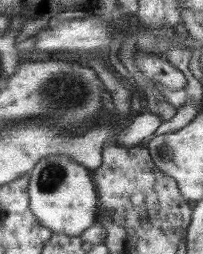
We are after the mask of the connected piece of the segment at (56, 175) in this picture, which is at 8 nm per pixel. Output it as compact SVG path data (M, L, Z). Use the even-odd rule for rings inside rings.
M62 155L43 157L30 173L29 192L34 215L55 233L79 236L99 219L99 195L93 172Z

